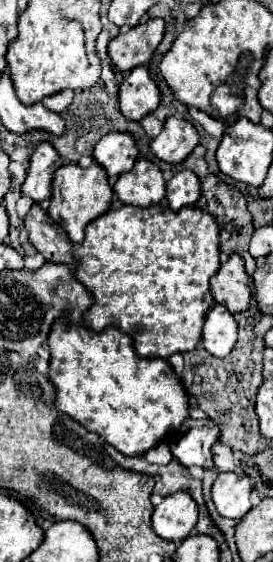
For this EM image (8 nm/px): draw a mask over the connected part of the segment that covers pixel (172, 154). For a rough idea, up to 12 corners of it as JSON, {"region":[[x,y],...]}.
{"region":[[168,116],[152,140],[156,158],[180,164],[200,142],[196,128]]}

